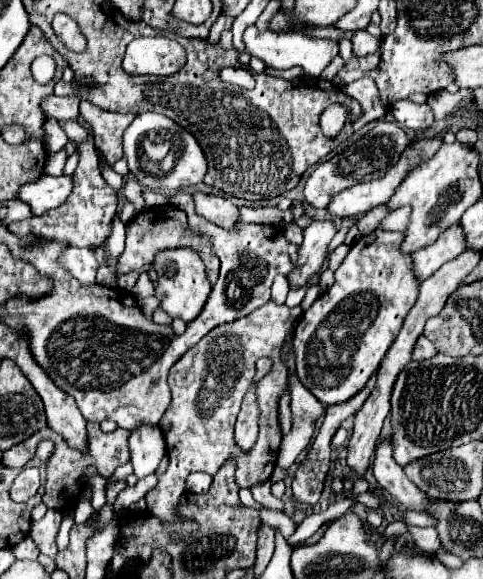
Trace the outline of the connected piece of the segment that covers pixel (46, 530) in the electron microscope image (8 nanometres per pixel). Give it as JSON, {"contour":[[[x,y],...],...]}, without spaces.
{"contour":[[[47,510],[45,518],[39,520],[39,522],[33,522],[31,526],[31,538],[35,540],[35,544],[39,546],[39,550],[47,556],[51,556],[55,560],[57,556],[57,546],[55,546],[55,534],[59,530],[59,524],[61,524],[61,518],[63,514],[61,512],[53,512]]]}

